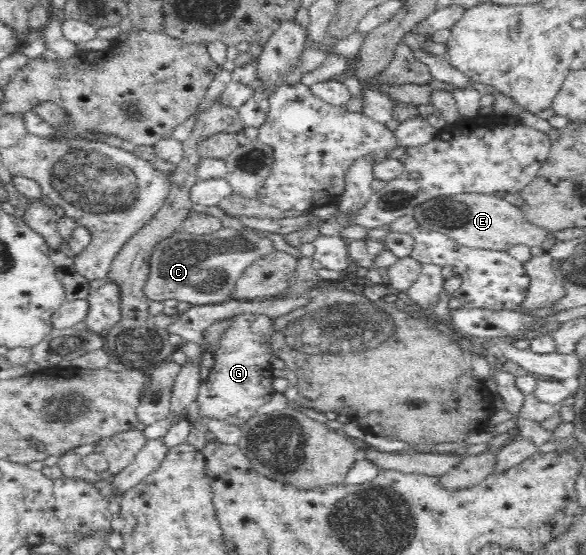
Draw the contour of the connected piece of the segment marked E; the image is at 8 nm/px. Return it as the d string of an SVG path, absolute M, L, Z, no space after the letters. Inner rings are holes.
M460 193L430 199L411 209L419 226L426 226L455 239L466 247L508 251L512 245L541 247L544 242L555 240L555 233L526 219L524 210L504 198L481 193Z

